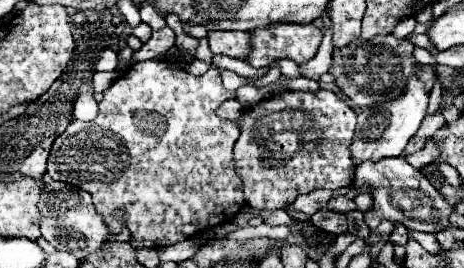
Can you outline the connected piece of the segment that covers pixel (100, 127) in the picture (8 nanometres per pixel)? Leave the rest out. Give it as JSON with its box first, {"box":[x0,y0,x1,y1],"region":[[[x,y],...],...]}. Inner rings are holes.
{"box":[47,59,245,249],"region":[[[167,59],[133,63],[125,75],[105,89],[95,121],[71,121],[55,139],[47,161],[47,175],[91,193],[95,209],[103,215],[111,235],[119,235],[127,227],[133,249],[161,249],[227,223],[243,209],[245,199],[241,179],[233,169],[233,145],[239,139],[239,125],[223,121],[215,113],[223,99],[233,99],[233,93],[221,83],[221,69],[193,75],[181,63]],[[113,209],[125,209],[125,223],[115,221]]]}

